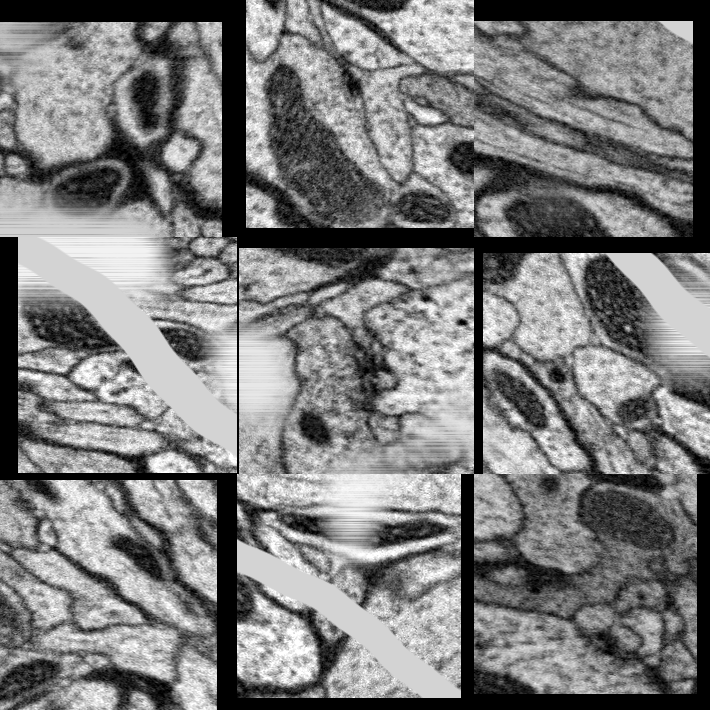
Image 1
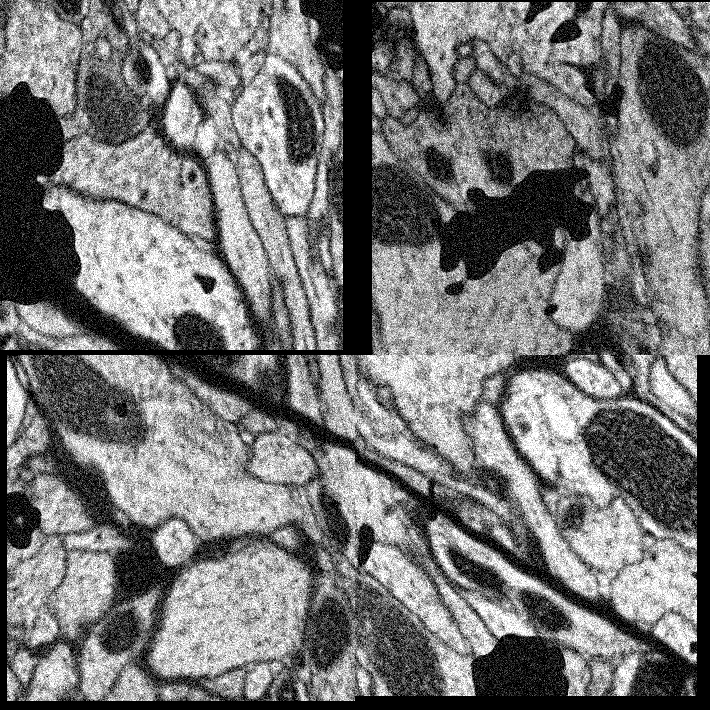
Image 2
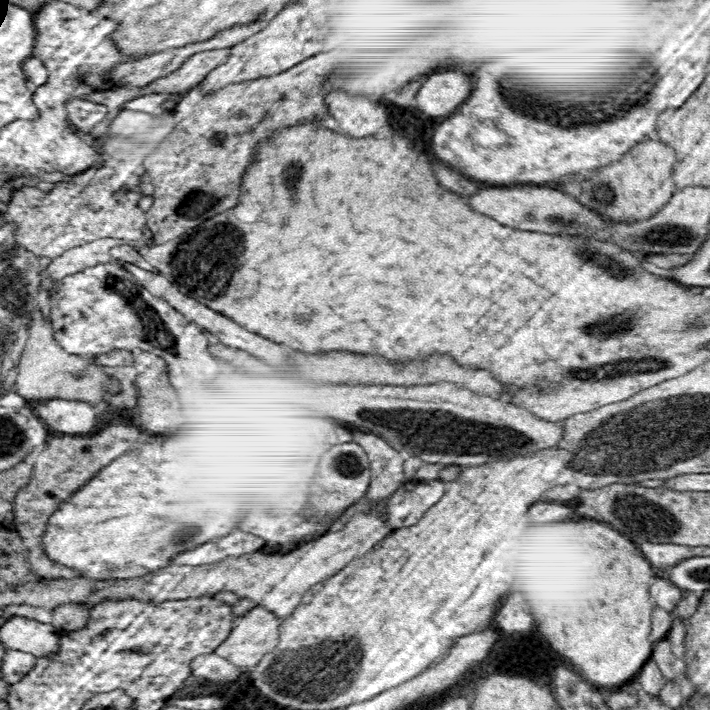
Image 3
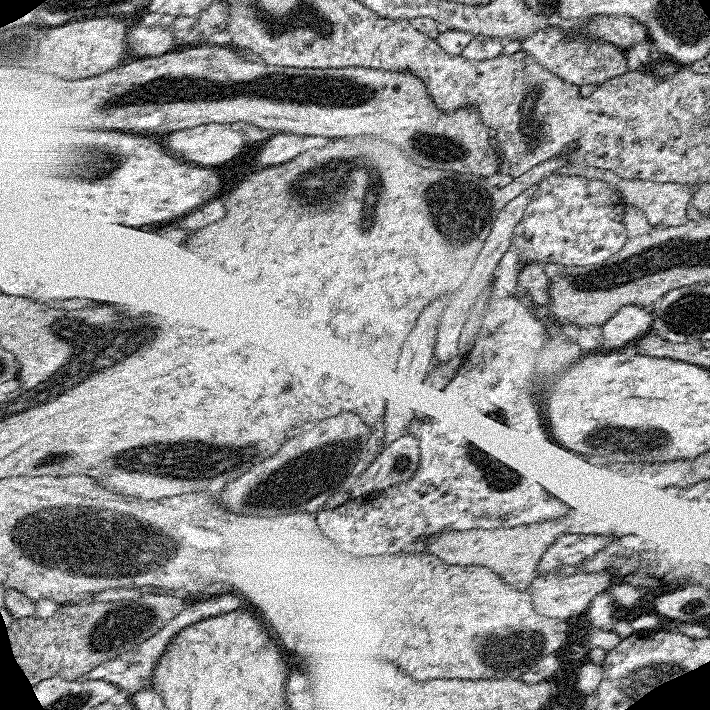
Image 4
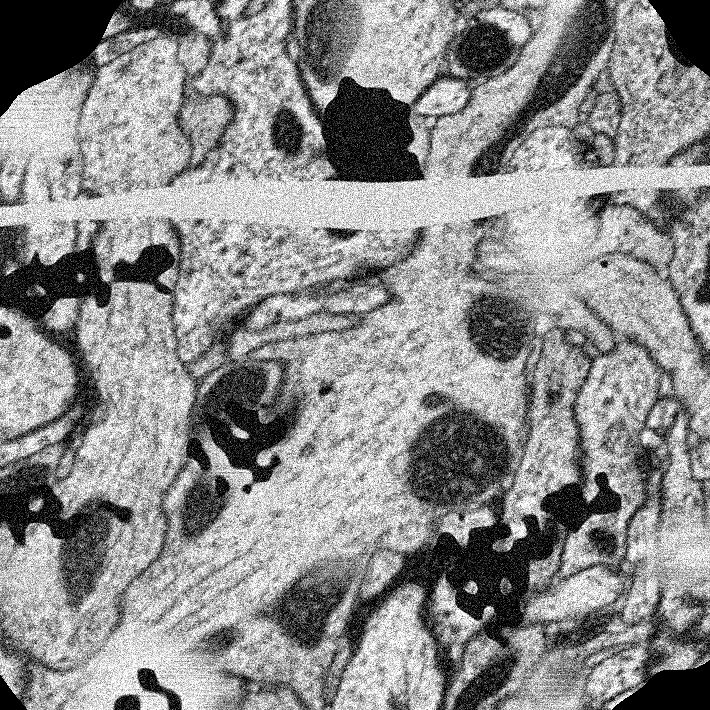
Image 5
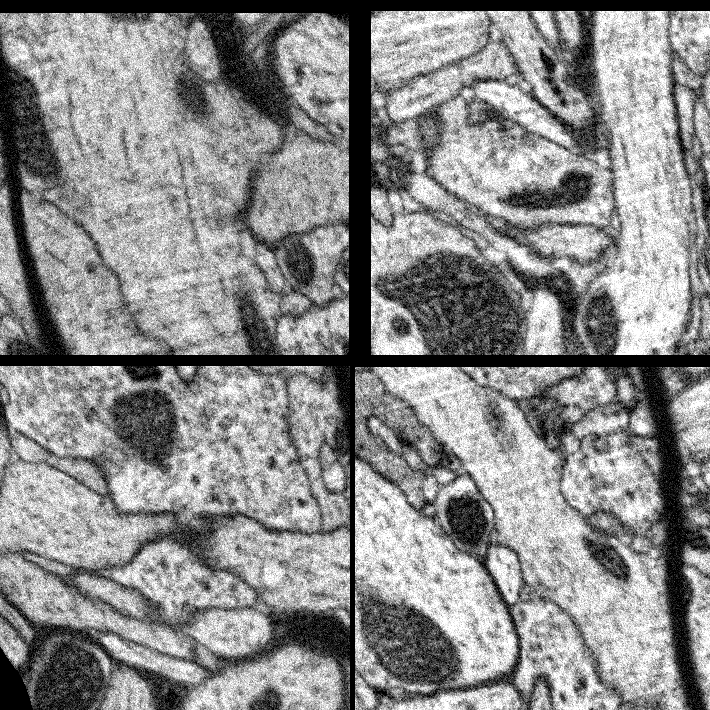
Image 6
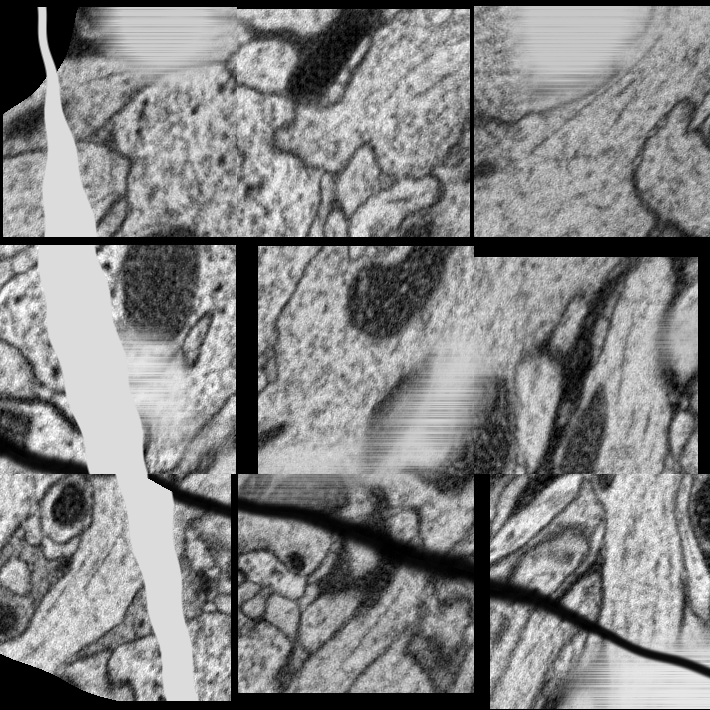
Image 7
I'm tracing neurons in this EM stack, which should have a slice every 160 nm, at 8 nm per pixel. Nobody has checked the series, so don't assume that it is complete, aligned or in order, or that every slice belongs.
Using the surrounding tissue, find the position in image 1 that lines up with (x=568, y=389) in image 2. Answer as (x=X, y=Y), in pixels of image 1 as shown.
(x=280, y=611)

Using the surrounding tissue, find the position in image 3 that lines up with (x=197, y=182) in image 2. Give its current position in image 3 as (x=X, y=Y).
(x=120, y=406)

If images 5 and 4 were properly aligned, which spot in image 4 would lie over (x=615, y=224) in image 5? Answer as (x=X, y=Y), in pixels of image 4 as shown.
(x=585, y=156)

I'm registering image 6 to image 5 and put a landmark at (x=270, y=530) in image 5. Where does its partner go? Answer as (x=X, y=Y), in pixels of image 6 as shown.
(x=114, y=132)

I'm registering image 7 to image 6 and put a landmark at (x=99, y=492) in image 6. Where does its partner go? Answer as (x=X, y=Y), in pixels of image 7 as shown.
(x=120, y=225)

